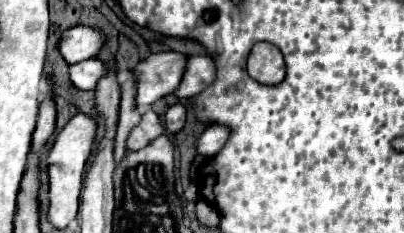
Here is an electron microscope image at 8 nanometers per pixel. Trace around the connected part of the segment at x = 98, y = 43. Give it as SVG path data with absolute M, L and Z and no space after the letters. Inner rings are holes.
M77 25L61 33L59 53L69 65L73 65L95 57L103 45L105 45L105 37L101 35L99 29Z

